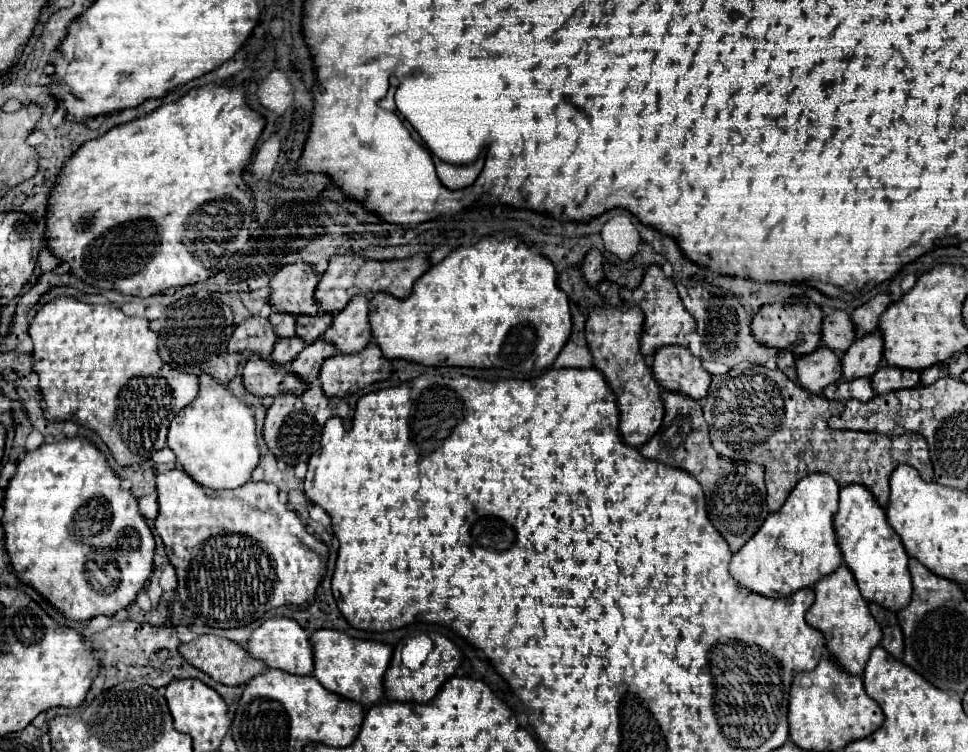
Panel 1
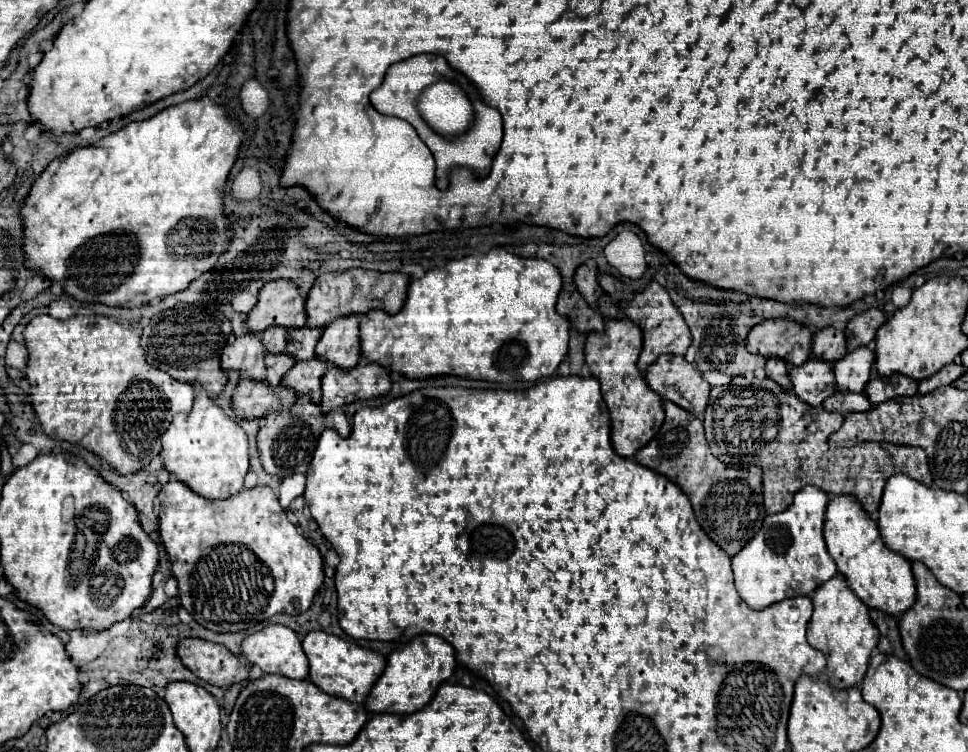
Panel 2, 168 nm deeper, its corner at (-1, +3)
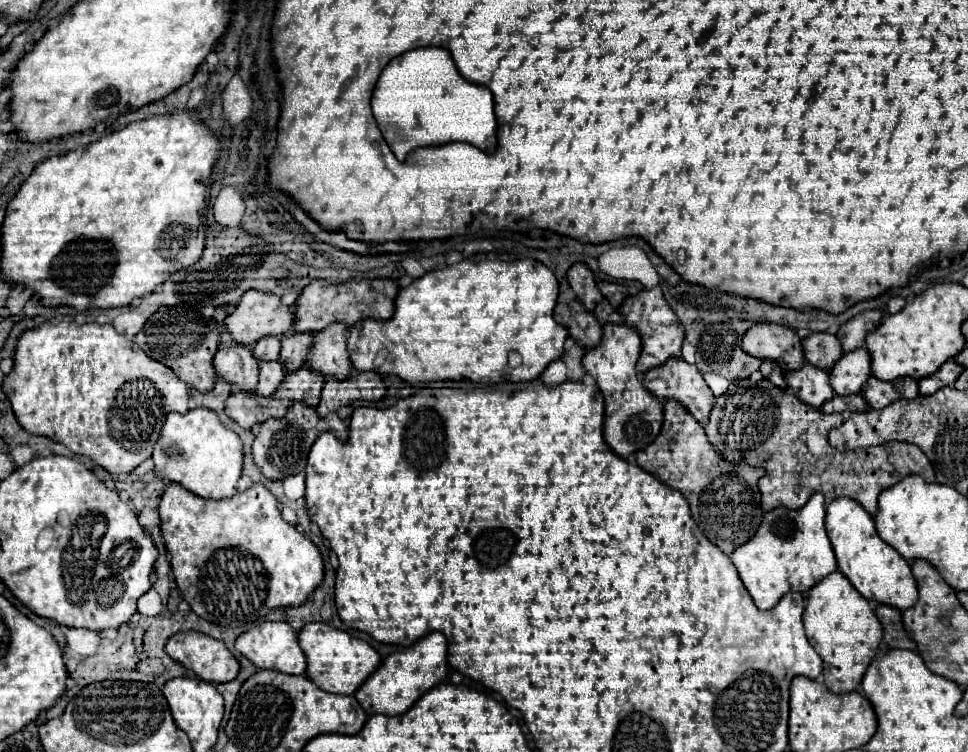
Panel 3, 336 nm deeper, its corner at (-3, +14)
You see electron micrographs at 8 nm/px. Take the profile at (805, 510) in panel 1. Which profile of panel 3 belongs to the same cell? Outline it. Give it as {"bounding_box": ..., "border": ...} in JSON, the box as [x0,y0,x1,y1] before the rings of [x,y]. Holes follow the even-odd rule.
{"bounding_box":[730,494,838,610],"border":[[[812,494],[800,510],[778,506],[766,512],[756,534],[730,554],[740,580],[760,610],[772,608],[786,592],[808,592],[818,580],[838,568],[824,528],[824,510],[824,494]]]}

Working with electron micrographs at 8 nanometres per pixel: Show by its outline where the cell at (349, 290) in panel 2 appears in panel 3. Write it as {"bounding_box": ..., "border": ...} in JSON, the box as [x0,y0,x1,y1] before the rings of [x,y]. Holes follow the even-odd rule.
{"bounding_box":[294,278,398,332],"border":[[[316,278],[302,290],[300,298],[296,300],[294,330],[318,332],[330,326],[332,322],[354,326],[360,318],[368,318],[368,316],[376,320],[388,320],[394,314],[396,294],[398,294],[398,284],[392,278],[374,278],[374,280],[350,278],[340,284],[332,284],[324,278]]]}

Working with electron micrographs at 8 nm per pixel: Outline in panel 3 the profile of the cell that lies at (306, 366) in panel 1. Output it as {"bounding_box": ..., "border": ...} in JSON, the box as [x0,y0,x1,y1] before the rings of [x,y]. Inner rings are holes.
{"bounding_box":[274,366,324,406],"border":[[[302,366],[300,370],[286,374],[286,378],[282,380],[282,384],[274,392],[274,396],[288,398],[288,400],[302,400],[308,406],[316,406],[320,400],[322,384],[324,384],[324,374],[320,374],[308,366]]]}

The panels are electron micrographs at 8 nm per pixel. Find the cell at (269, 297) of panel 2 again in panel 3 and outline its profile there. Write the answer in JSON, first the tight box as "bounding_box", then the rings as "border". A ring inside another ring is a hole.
{"bounding_box":[226,290,294,344],"border":[[[248,290],[236,310],[226,318],[226,328],[232,332],[234,342],[254,344],[268,334],[286,334],[292,322],[294,306],[284,306],[278,294]]]}

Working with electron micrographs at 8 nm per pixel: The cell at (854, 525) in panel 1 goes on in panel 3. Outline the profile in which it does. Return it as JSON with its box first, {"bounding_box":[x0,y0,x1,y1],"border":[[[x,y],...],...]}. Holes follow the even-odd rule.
{"bounding_box":[826,498,918,610],"border":[[[850,498],[832,500],[826,508],[826,532],[832,542],[840,572],[866,600],[888,604],[898,610],[906,610],[908,606],[916,604],[918,590],[910,564],[878,536],[874,518],[860,504],[852,502]]]}

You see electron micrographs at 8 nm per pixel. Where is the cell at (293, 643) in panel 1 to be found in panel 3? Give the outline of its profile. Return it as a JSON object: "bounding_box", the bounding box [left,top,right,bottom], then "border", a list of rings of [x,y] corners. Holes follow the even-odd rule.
{"bounding_box":[236,622,306,674],"border":[[[262,622],[256,628],[244,632],[236,640],[236,650],[244,654],[248,660],[256,664],[256,668],[270,668],[284,674],[304,674],[306,672],[306,656],[298,646],[296,632],[286,622]]]}

